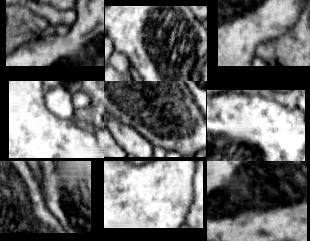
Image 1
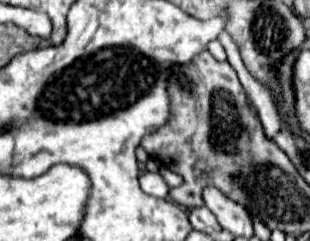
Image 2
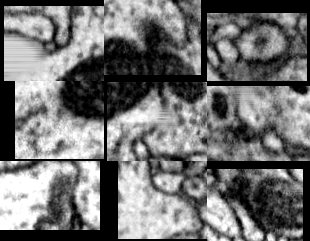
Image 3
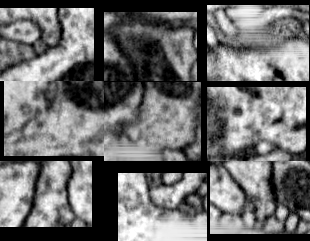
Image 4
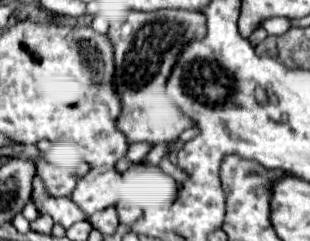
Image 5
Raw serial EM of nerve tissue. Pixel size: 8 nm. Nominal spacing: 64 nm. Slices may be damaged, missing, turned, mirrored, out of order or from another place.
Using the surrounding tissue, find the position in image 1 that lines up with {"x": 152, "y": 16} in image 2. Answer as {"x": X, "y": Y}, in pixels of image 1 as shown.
{"x": 250, "y": 105}

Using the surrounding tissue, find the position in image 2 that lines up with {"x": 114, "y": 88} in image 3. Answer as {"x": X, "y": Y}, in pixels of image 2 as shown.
{"x": 111, "y": 87}

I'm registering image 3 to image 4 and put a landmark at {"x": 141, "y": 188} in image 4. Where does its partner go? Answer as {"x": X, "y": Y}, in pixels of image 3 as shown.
{"x": 141, "y": 173}

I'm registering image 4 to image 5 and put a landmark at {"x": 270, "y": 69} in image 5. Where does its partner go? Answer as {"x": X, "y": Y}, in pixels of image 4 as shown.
{"x": 29, "y": 76}

